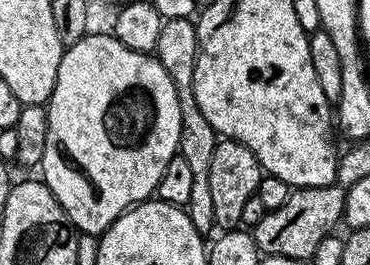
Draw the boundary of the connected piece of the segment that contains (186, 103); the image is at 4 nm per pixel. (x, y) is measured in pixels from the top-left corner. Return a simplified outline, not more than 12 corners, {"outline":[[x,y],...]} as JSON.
{"outline":[[165,19],[154,57],[180,106],[178,154],[193,171],[187,213],[213,234],[216,131],[194,97],[200,52],[192,19]]}

